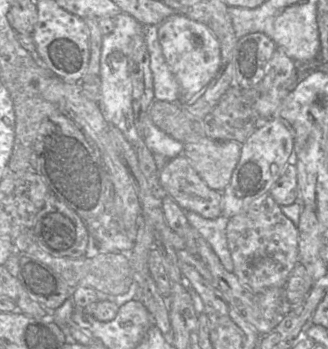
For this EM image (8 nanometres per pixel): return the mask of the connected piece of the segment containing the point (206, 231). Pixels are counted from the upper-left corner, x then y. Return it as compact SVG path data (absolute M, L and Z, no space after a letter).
M183 210L183 212L190 225L195 228L219 258L224 269L233 273L234 265L226 238L229 218L220 216L216 219L205 219L192 211Z

